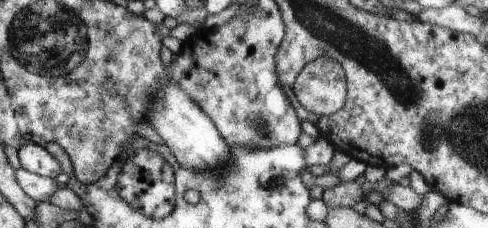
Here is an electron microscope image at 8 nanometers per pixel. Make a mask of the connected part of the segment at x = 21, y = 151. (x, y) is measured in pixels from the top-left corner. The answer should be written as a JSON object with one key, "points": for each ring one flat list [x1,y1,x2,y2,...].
{"points":[[30,143,18,148,18,157,21,168,31,173,56,179,62,172,59,161,39,144]]}

